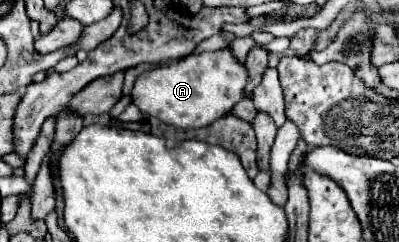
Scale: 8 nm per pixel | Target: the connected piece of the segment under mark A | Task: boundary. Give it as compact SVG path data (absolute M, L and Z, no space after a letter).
M226 48L218 52L192 54L176 64L142 72L134 82L130 98L140 112L150 114L160 122L174 126L176 130L196 130L210 126L212 122L228 114L242 100L246 82L246 66L240 64Z

